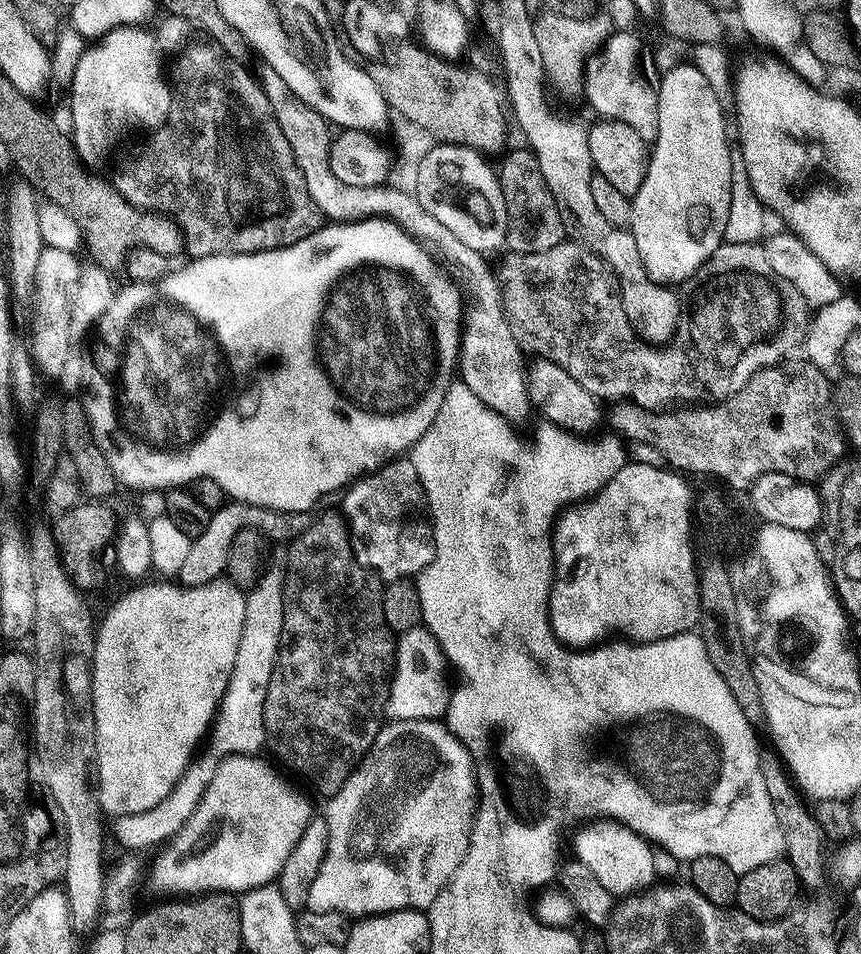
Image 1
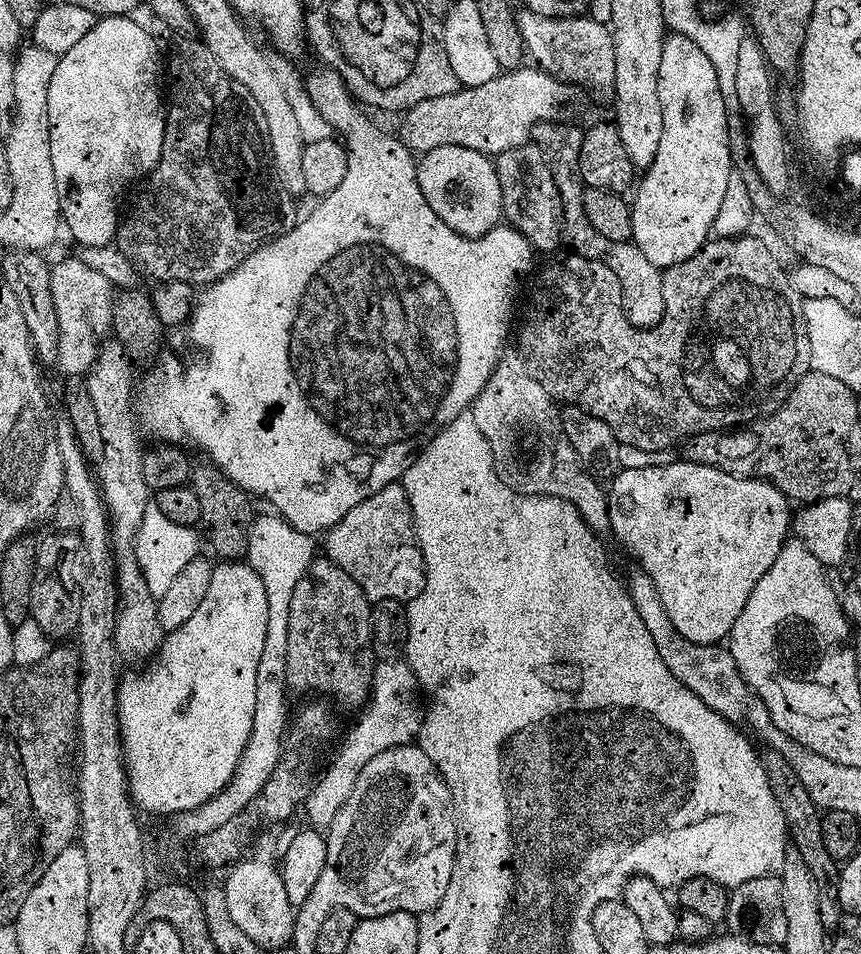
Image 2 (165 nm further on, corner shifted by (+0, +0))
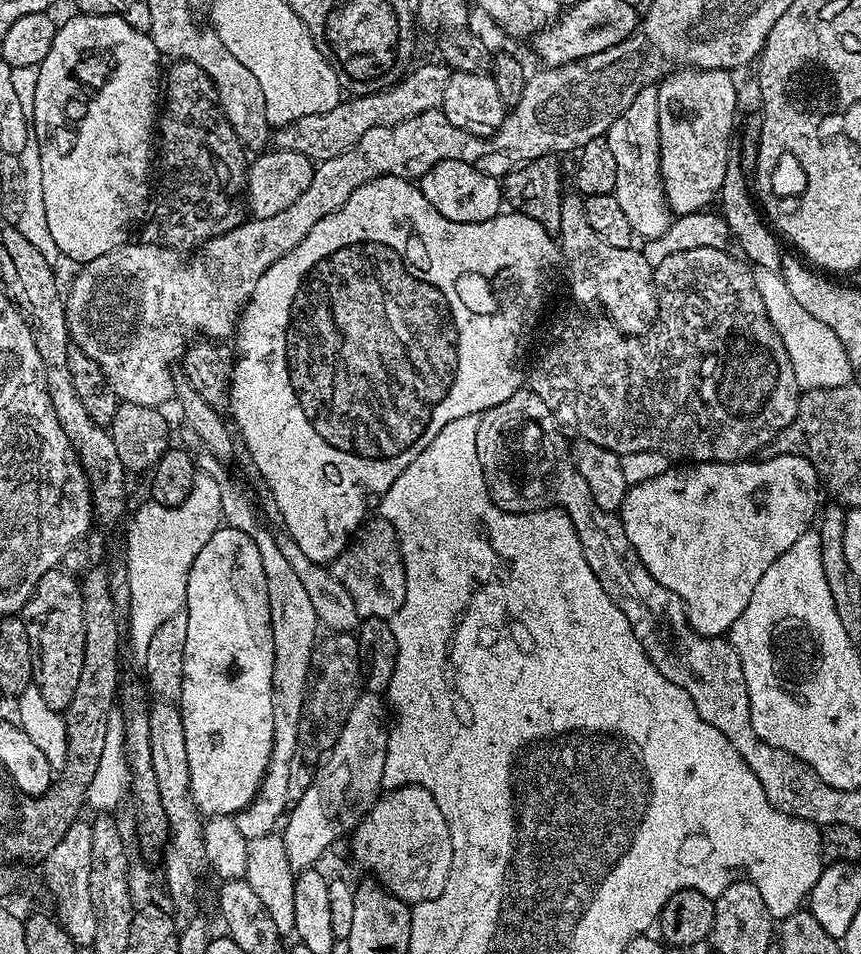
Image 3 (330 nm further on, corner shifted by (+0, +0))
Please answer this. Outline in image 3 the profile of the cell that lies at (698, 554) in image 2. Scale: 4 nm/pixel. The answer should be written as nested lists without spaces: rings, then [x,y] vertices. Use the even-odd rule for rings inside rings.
[[[801,456],[746,459],[735,464],[692,462],[687,466],[680,467],[684,468],[670,466],[666,470],[666,474],[658,474],[658,478],[650,478],[650,482],[631,485],[625,495],[624,504],[619,508],[618,515],[638,558],[642,558],[646,570],[650,570],[652,577],[658,582],[662,582],[662,586],[666,586],[666,590],[674,590],[674,594],[678,594],[678,598],[682,598],[692,629],[703,636],[723,637],[725,634],[731,633],[734,622],[738,622],[742,610],[746,610],[746,602],[750,602],[750,594],[754,594],[754,586],[758,586],[762,574],[766,574],[766,570],[770,570],[770,566],[774,566],[778,557],[786,554],[786,550],[790,550],[790,546],[794,546],[794,542],[798,542],[798,538],[802,538],[802,534],[813,527],[818,516],[818,509],[822,504],[822,499],[820,500],[822,485],[812,463]]]

